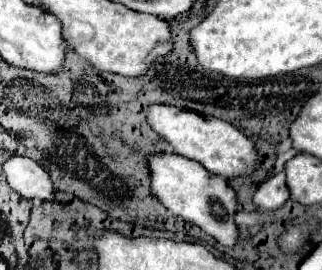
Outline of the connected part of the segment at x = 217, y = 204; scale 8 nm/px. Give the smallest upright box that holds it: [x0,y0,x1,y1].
[149,152,237,246]

